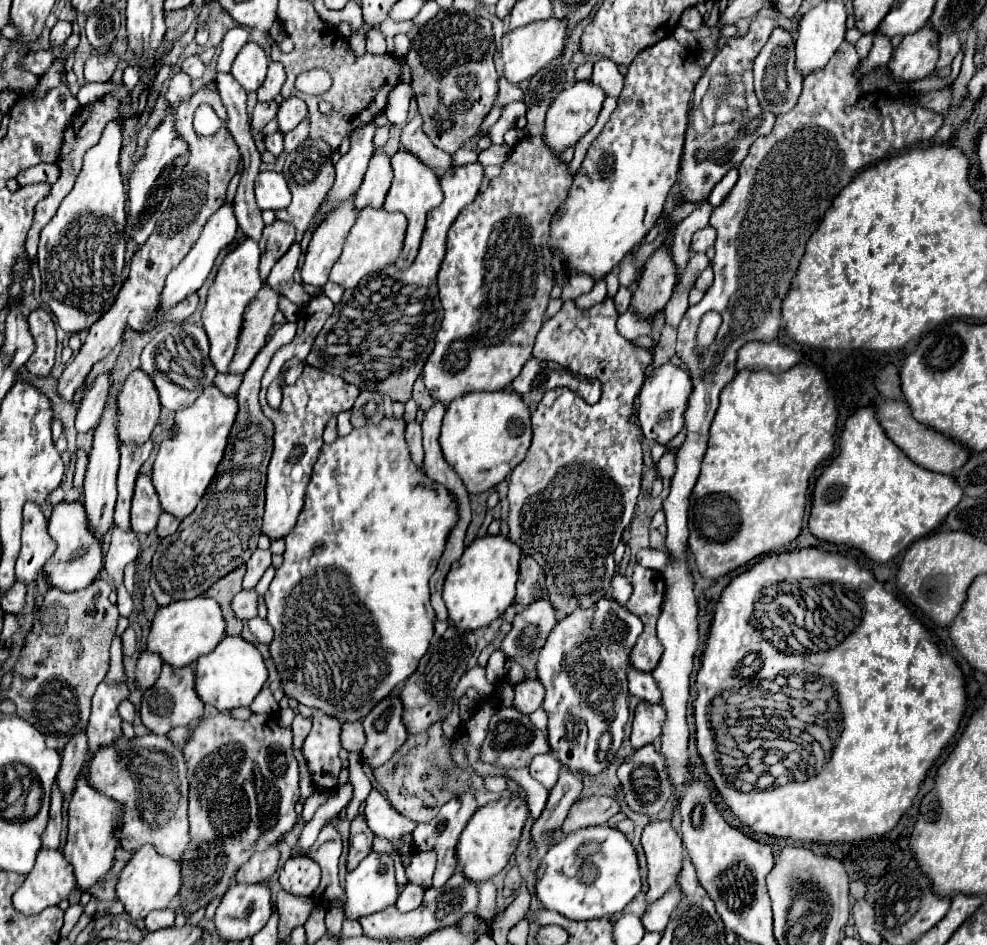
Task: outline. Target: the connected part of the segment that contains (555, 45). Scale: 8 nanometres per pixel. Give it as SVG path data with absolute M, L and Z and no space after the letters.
M548 18L542 22L532 22L524 28L516 28L502 38L502 62L504 62L504 74L510 82L524 82L526 78L532 78L538 70L542 70L546 64L550 64L554 58L558 58L568 42L568 20Z

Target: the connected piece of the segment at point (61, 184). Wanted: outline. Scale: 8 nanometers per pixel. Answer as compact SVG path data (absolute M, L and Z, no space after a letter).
M106 94L104 98L92 102L90 106L84 106L84 108L74 116L72 124L68 126L68 132L66 132L66 136L64 136L64 146L62 146L62 150L60 150L60 160L58 160L58 166L60 166L60 170L62 170L62 172L60 172L60 178L58 178L58 182L50 188L50 194L48 194L44 200L40 200L40 202L36 204L34 222L32 222L32 228L30 228L30 232L28 232L26 254L30 256L32 262L36 262L36 246L38 246L40 230L50 222L50 218L56 214L56 210L58 210L62 198L64 198L64 196L70 192L70 188L74 186L74 178L76 178L76 174L80 172L84 152L100 140L100 134L102 134L104 126L106 126L110 120L122 120L122 114L118 112L118 106L120 106L118 98L112 96L112 94Z

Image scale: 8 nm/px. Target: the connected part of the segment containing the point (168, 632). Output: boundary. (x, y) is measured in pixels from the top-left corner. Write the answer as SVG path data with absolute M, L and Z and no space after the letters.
M198 596L158 608L152 620L152 630L148 634L146 648L150 652L158 652L166 664L182 668L194 664L202 654L212 652L224 636L226 636L226 620L220 606L216 604L216 600L208 596Z

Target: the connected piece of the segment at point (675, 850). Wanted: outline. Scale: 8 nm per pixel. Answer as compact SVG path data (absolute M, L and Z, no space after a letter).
M670 820L650 822L642 830L642 846L648 860L648 900L658 900L676 884L684 848L680 834L672 828Z

